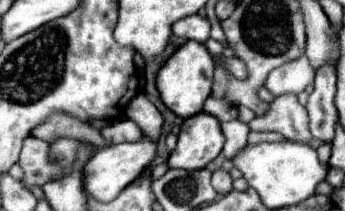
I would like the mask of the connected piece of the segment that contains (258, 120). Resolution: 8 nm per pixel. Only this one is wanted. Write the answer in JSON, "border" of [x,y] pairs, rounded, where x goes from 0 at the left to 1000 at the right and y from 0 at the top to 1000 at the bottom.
{"border":[[[855,441],[809,450],[774,545],[739,555],[728,583],[716,583],[728,621],[803,621],[838,668],[872,668],[890,678],[901,659],[896,640],[896,573],[884,545],[884,507],[861,479]]]}

